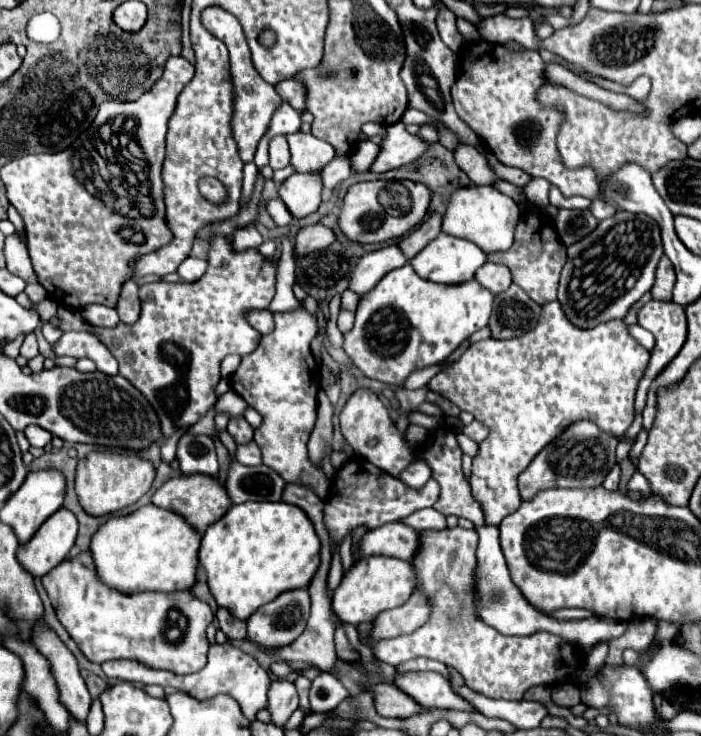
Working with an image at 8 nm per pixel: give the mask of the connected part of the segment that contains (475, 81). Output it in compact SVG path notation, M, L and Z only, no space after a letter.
M474 41L474 43L464 43L460 53L460 73L456 83L452 85L452 101L454 101L454 109L458 113L458 117L480 137L480 141L488 147L490 153L496 155L496 159L504 165L510 167L518 167L522 171L526 171L532 177L542 177L546 181L550 181L552 185L556 185L564 197L574 197L574 195L582 195L588 199L596 199L598 197L598 177L594 167L578 167L578 169L570 169L562 163L560 151L556 147L556 135L560 131L560 125L564 121L564 113L560 107L548 107L542 105L538 101L538 91L544 85L560 85L556 81L552 81L546 75L546 61L540 57L538 51L530 51L530 49L522 49L522 51L514 51L506 45L498 45L498 43L488 43L488 41Z

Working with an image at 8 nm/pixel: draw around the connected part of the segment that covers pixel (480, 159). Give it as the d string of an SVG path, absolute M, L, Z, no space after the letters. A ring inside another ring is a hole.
M458 147L454 157L458 167L470 177L474 185L494 185L498 181L496 173L488 165L486 155L480 153L476 147Z

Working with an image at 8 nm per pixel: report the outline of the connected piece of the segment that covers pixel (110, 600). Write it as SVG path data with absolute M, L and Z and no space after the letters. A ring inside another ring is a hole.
M90 551L62 561L42 577L42 585L52 601L58 621L68 629L78 649L92 661L134 659L154 669L166 669L176 675L200 671L206 665L208 639L206 627L214 613L208 603L196 599L190 591L176 593L120 593L104 585L94 569Z

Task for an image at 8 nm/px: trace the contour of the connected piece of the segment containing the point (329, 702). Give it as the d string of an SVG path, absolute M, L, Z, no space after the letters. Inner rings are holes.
M320 673L310 687L310 707L314 713L328 713L348 697L346 687L330 673Z

